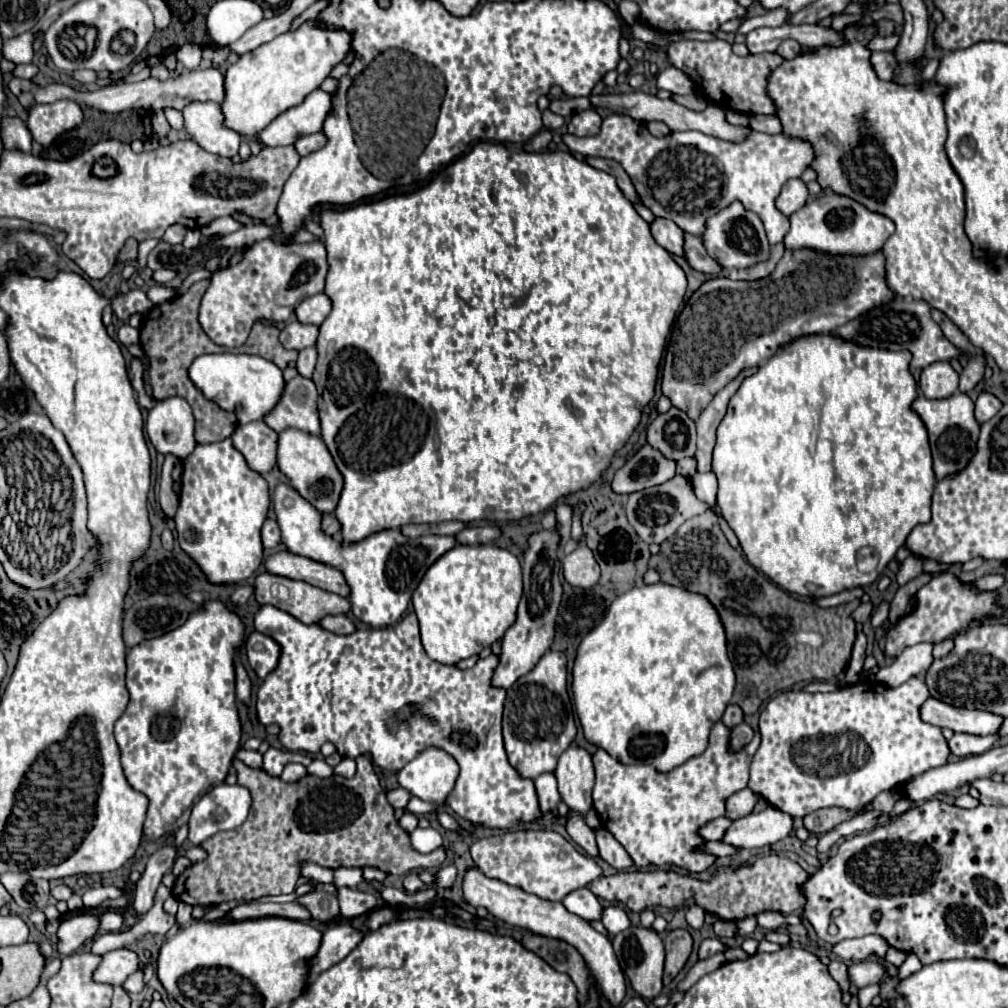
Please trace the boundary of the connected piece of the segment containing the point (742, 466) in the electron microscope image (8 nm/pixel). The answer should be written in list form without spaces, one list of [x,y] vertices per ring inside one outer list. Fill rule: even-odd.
[[[831,334],[811,336],[811,340],[795,340],[795,344],[789,344],[789,352],[777,352],[773,358],[769,358],[767,364],[759,366],[757,374],[743,380],[743,384],[731,398],[729,410],[717,428],[717,444],[713,450],[713,472],[719,480],[717,504],[723,512],[723,518],[737,534],[749,564],[763,572],[769,580],[779,584],[783,590],[805,598],[821,598],[839,594],[855,586],[873,584],[883,568],[895,558],[897,550],[905,544],[909,532],[917,524],[925,524],[927,520],[931,520],[929,506],[937,480],[933,474],[925,424],[915,412],[911,412],[911,402],[917,398],[917,386],[909,372],[909,360],[911,352],[907,350],[887,352],[875,348],[859,348],[855,344],[843,344],[843,340],[835,340],[835,336]],[[863,546],[871,546],[879,552],[879,566],[875,572],[861,574],[855,566],[855,554]]]

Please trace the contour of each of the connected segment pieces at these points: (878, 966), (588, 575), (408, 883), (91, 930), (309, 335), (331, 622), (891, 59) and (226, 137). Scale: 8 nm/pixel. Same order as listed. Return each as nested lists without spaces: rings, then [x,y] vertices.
[[[857,962],[857,964],[851,964],[849,966],[849,980],[857,986],[857,988],[863,988],[863,986],[869,986],[869,984],[877,984],[881,982],[883,974],[885,974],[885,966],[883,962]]]
[[[581,544],[575,552],[563,558],[563,574],[571,586],[591,588],[599,580],[599,564],[593,558],[593,552]]]
[[[409,872],[405,876],[405,880],[403,880],[403,886],[405,886],[405,892],[407,894],[415,894],[415,892],[419,892],[419,890],[425,888],[425,884],[421,882],[421,878],[419,878],[417,872]]]
[[[73,914],[67,916],[57,932],[59,938],[59,952],[73,954],[79,950],[87,940],[93,940],[99,930],[99,916],[97,914]]]
[[[297,320],[289,322],[283,326],[281,334],[279,334],[279,342],[285,350],[303,350],[303,348],[309,348],[309,346],[315,346],[315,340],[317,340],[317,326],[311,326],[311,324],[299,324]]]
[[[343,614],[327,616],[327,620],[321,620],[319,626],[329,630],[329,632],[333,632],[333,634],[353,634],[357,630],[353,620],[349,616],[343,616]]]
[[[889,50],[889,52],[873,52],[871,64],[875,64],[875,72],[879,72],[881,80],[893,80],[895,68],[899,66],[893,50]]]
[[[203,102],[189,104],[183,110],[185,128],[195,138],[195,142],[211,154],[219,154],[223,158],[235,158],[241,136],[223,128],[223,114],[219,112],[219,104]]]

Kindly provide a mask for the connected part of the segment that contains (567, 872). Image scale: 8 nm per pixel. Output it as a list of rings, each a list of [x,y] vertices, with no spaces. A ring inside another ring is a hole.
[[[511,830],[489,836],[471,846],[471,856],[487,878],[501,880],[551,902],[561,902],[569,892],[603,876],[601,866],[591,856],[579,854],[561,834],[551,830]]]

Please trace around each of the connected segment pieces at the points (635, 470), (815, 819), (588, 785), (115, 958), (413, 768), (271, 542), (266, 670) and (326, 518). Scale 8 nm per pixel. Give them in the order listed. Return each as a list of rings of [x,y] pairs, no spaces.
[[[645,444],[633,458],[625,462],[613,476],[611,490],[615,494],[633,494],[671,480],[677,474],[677,462],[663,456],[657,448]]]
[[[821,808],[819,812],[811,812],[811,816],[805,816],[803,824],[811,834],[825,834],[847,818],[847,812],[839,812],[839,808]]]
[[[571,744],[561,754],[559,764],[555,768],[555,776],[559,782],[559,794],[563,802],[571,810],[587,814],[587,810],[593,806],[591,790],[595,784],[591,754],[585,748]]]
[[[111,950],[103,954],[97,970],[93,972],[93,980],[101,984],[111,984],[111,986],[121,986],[129,974],[133,974],[139,966],[139,958],[131,950]]]
[[[435,746],[425,748],[417,758],[397,772],[399,786],[437,806],[445,804],[445,798],[453,790],[457,776],[459,766],[455,758]]]
[[[273,518],[265,520],[265,524],[261,528],[261,538],[263,538],[265,548],[275,548],[281,542],[281,530],[279,530],[277,520],[273,520]]]
[[[253,632],[245,640],[245,652],[251,668],[259,678],[267,678],[279,664],[281,656],[281,646],[267,634]]]
[[[323,514],[321,530],[323,530],[327,536],[331,536],[331,538],[339,538],[339,522],[335,520],[333,514]]]

